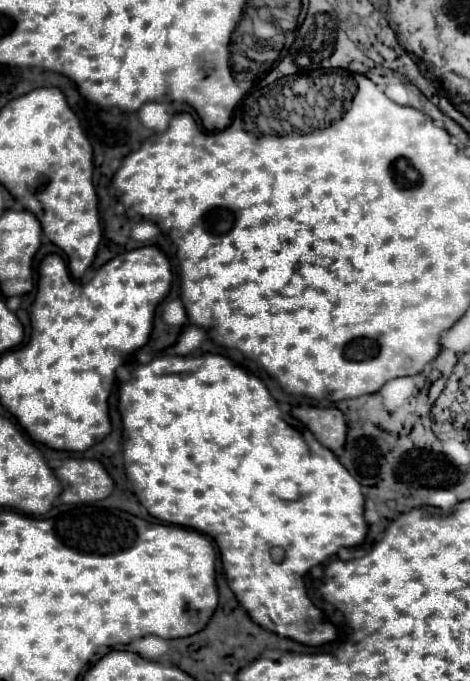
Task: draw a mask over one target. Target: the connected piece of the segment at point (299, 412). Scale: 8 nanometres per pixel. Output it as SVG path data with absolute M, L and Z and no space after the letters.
M295 406L291 414L301 420L309 430L313 430L315 438L327 446L329 450L339 450L347 436L347 422L341 410L337 408L315 408L315 406Z

